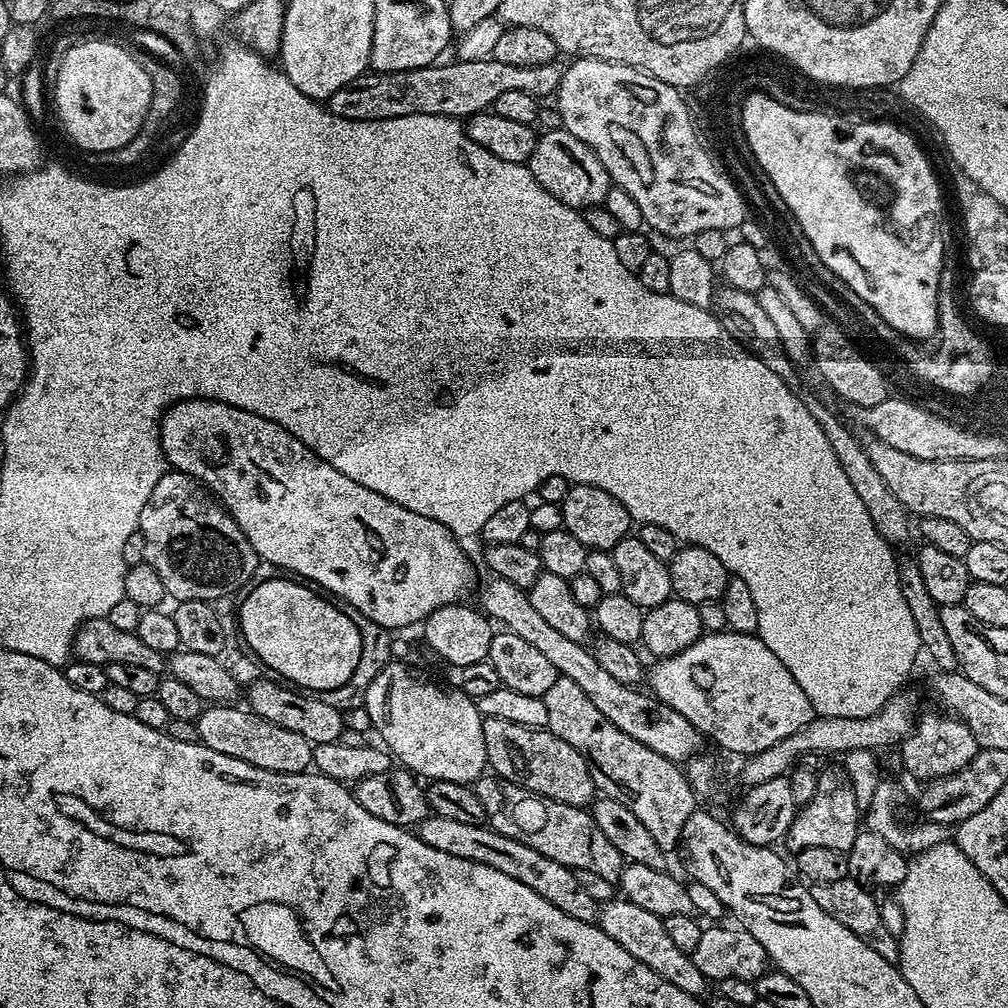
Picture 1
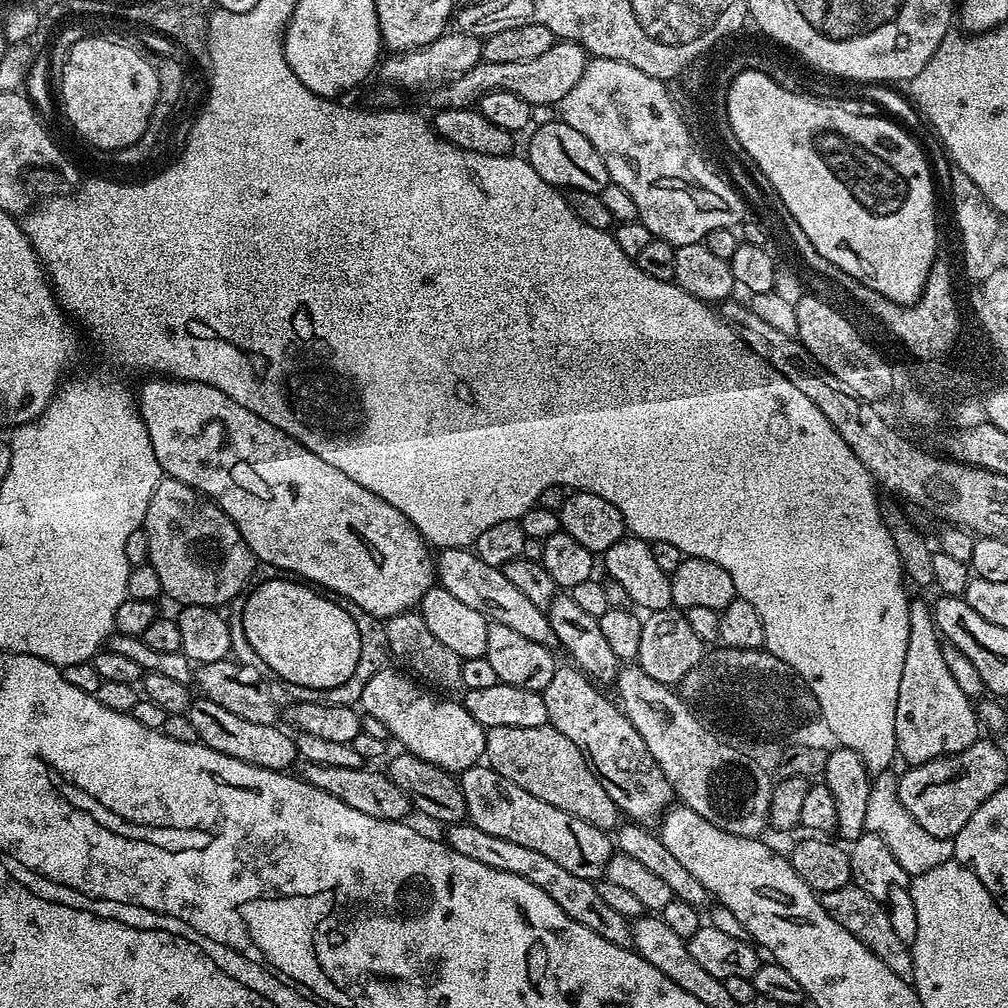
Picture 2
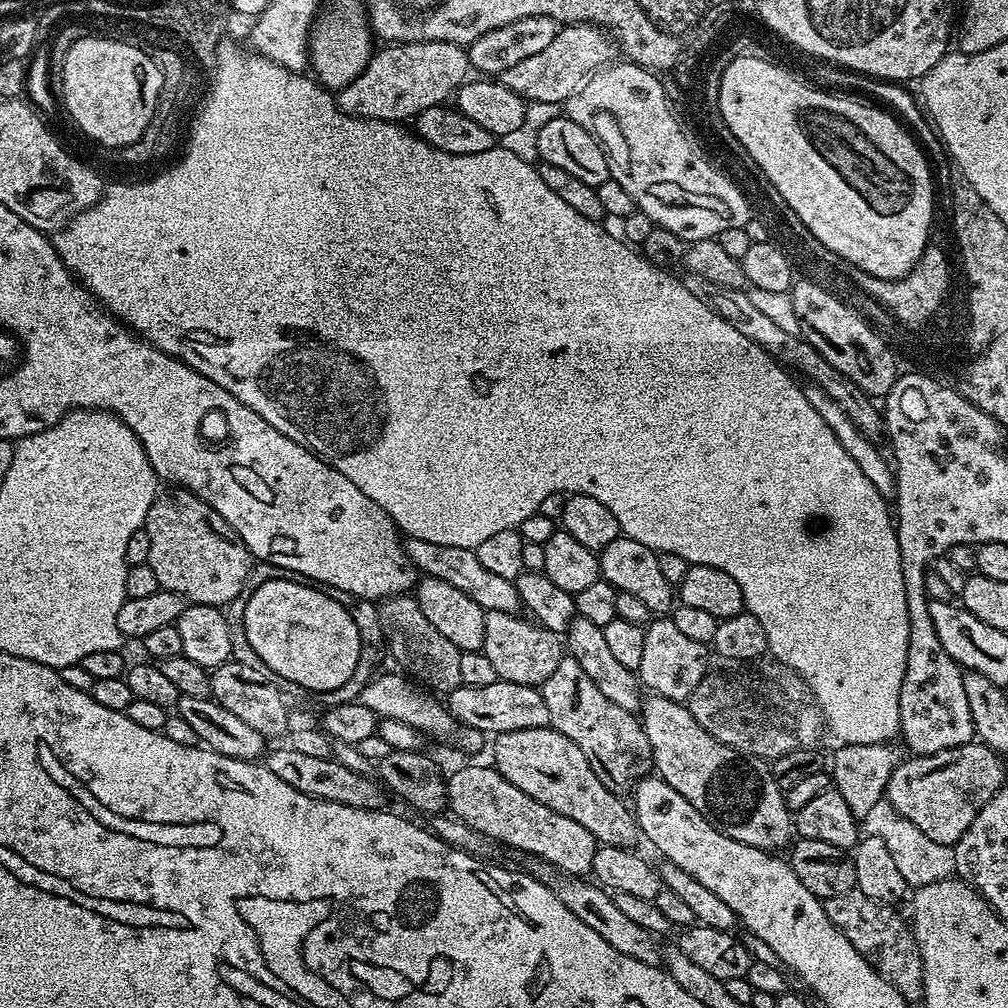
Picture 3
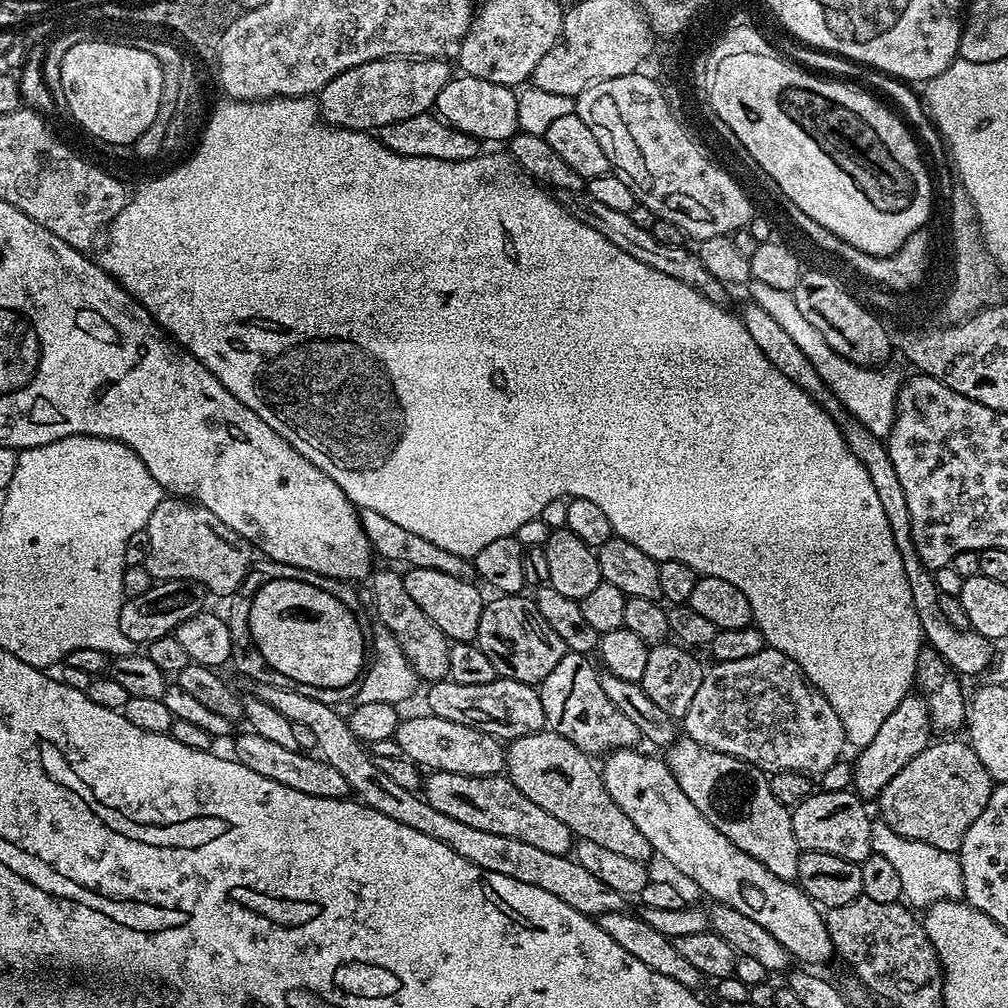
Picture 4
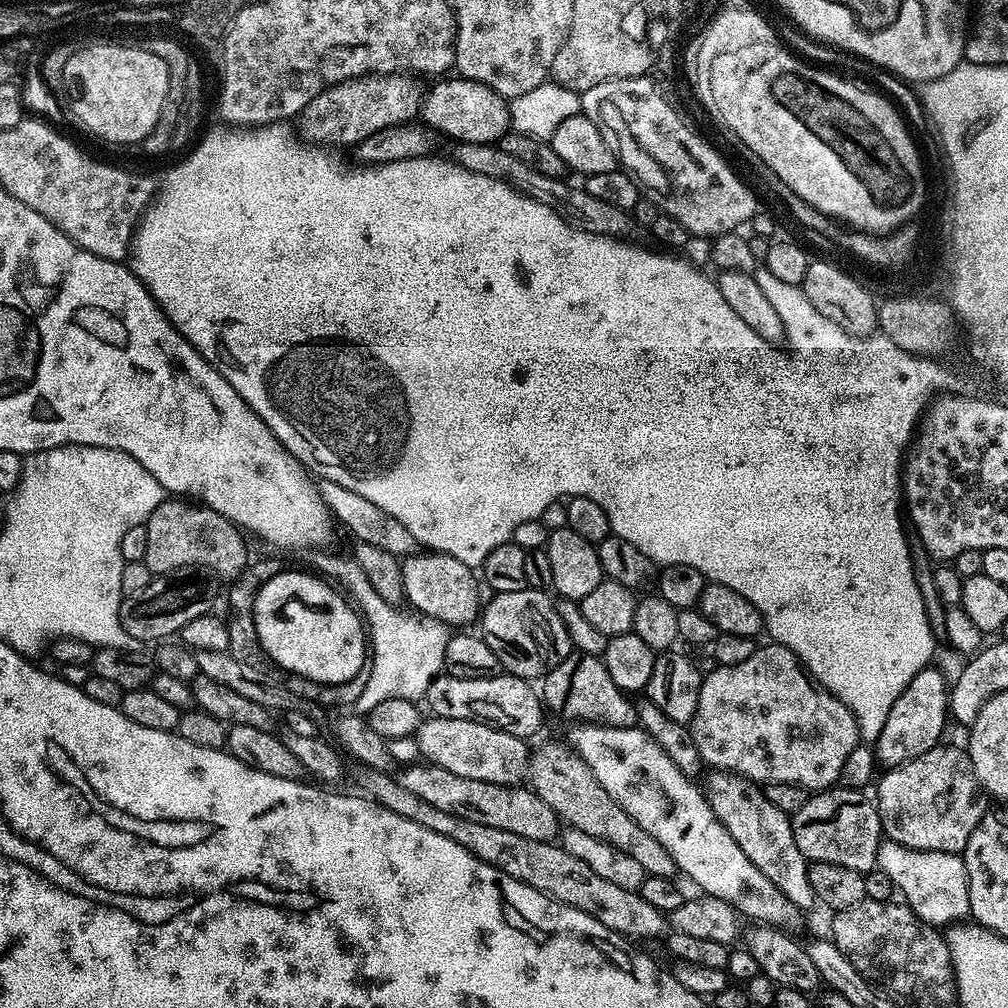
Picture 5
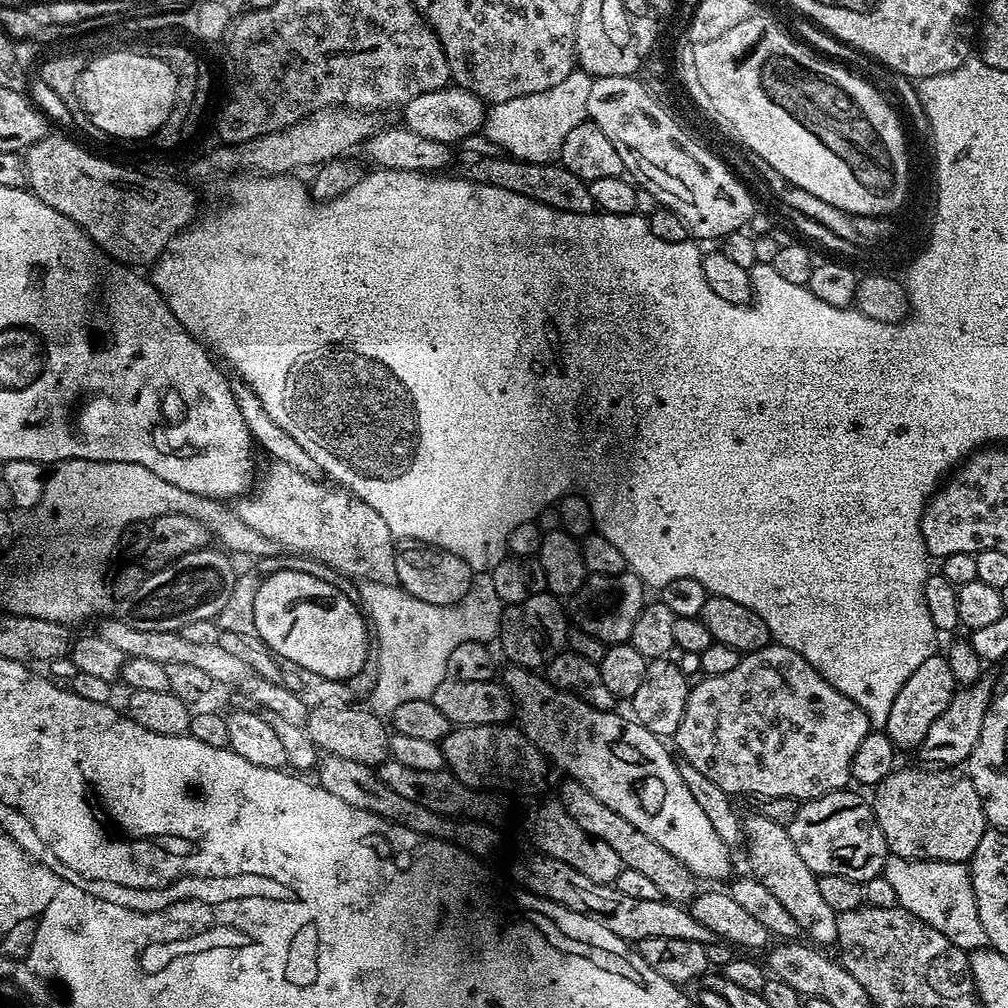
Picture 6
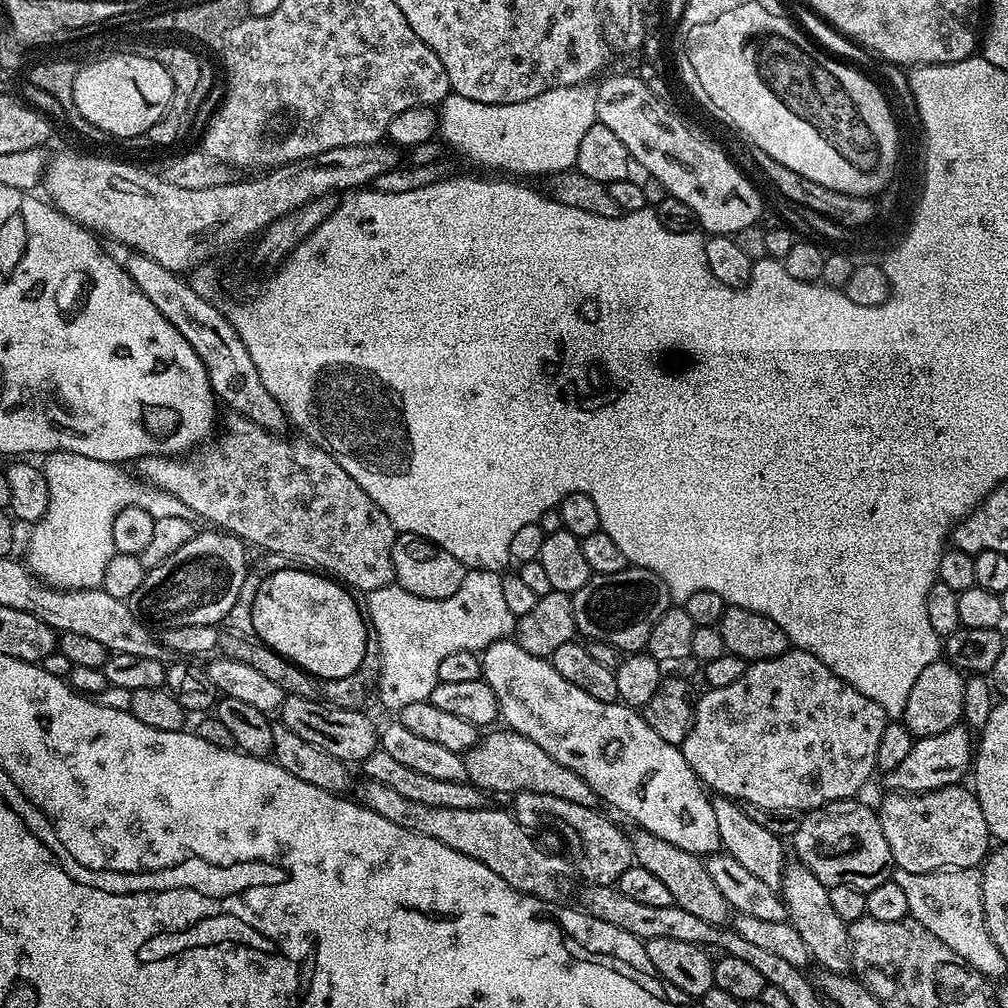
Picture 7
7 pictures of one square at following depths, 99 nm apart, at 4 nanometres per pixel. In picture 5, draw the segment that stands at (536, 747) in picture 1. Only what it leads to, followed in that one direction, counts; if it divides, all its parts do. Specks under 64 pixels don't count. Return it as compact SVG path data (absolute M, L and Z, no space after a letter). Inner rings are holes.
M548 744L537 752L535 749L534 771L530 776L532 791L538 793L546 806L556 811L557 817L567 827L582 830L582 834L590 834L590 838L598 838L630 854L647 875L675 877L678 869L666 846L662 846L658 838L646 834L646 830L642 830L642 826L638 826L638 822L634 822L634 818L630 818L630 814L626 814L626 810L622 810L606 790L602 790L598 778L594 778L590 766L582 762L579 754L561 744Z

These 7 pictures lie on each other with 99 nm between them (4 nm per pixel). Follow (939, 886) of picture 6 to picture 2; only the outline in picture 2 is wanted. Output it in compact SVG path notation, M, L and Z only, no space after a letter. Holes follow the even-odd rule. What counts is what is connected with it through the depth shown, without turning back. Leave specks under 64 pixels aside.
M889 770L878 772L871 777L870 799L866 802L866 822L864 831L878 834L890 847L890 852L897 859L898 864L908 872L910 876L924 873L934 866L945 864L953 859L952 841L946 838L938 838L938 834L929 834L918 822L914 822L914 814L902 806L898 798L898 786L900 785L897 773Z

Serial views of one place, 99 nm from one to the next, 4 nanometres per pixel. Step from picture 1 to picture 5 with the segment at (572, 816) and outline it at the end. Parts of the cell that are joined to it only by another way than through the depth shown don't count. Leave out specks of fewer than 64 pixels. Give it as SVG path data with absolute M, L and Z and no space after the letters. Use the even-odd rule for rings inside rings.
M417 762L401 772L404 773L399 773L398 779L406 790L445 814L466 818L466 822L482 822L482 826L494 826L494 830L510 830L510 834L519 834L522 838L551 841L555 835L558 826L556 811L546 806L531 787L458 778L458 774L450 774L450 770L442 770L427 762Z

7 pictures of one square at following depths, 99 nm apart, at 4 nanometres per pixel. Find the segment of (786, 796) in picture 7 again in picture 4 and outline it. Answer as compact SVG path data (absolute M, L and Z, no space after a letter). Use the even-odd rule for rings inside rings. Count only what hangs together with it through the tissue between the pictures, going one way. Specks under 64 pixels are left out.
M766 646L758 654L753 654L751 658L741 658L739 662L722 662L721 660L717 660L711 666L713 668L709 667L705 671L702 678L702 686L698 686L698 690L694 693L694 698L686 710L686 714L682 717L682 732L685 737L693 739L694 742L700 743L704 747L708 747L711 751L718 751L722 754L732 755L736 759L745 760L746 763L760 768L765 774L781 772L782 770L805 774L819 774L830 770L830 766L834 766L834 762L841 759L843 752L840 751L846 748L842 722L838 718L834 706L830 706L830 702L826 702L823 694L808 681L806 674L798 666L798 662L794 662L794 658L782 654L777 648Z

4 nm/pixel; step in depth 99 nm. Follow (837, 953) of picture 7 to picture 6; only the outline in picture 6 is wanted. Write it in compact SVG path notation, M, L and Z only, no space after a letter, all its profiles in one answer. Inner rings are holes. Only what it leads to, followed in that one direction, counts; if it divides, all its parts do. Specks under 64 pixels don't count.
M757 814L756 817L747 819L746 834L748 842L752 844L750 860L753 864L753 875L762 881L763 885L785 906L795 919L797 919L801 931L815 945L833 945L837 938L838 914L827 905L819 891L819 877L814 873L794 846L785 825L776 823L768 816Z

